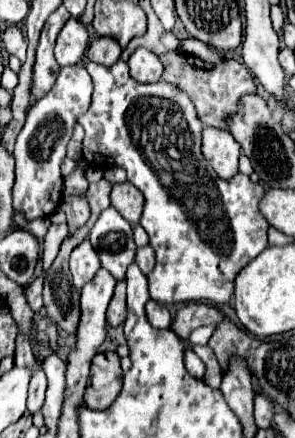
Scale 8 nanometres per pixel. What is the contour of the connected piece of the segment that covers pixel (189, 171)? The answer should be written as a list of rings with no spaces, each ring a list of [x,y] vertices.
[[[118,61],[112,67],[86,63],[86,69],[94,81],[92,105],[78,119],[84,127],[84,159],[92,167],[104,169],[104,165],[124,167],[128,181],[136,185],[146,203],[140,217],[140,225],[150,237],[150,247],[156,251],[156,267],[148,275],[150,297],[162,305],[189,301],[212,301],[226,303],[234,293],[236,275],[258,257],[268,245],[266,231],[268,223],[258,211],[258,201],[264,195],[264,185],[250,181],[248,175],[234,175],[232,179],[220,179],[216,171],[208,165],[200,151],[202,121],[190,97],[178,87],[158,81],[158,83],[138,83],[128,75],[128,65]]]

